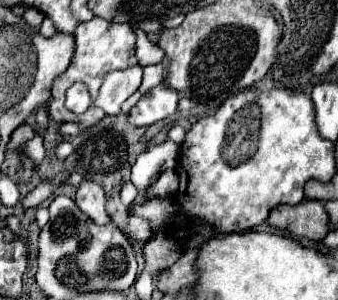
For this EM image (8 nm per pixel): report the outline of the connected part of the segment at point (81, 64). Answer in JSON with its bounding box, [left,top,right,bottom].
[50,17,136,127]

